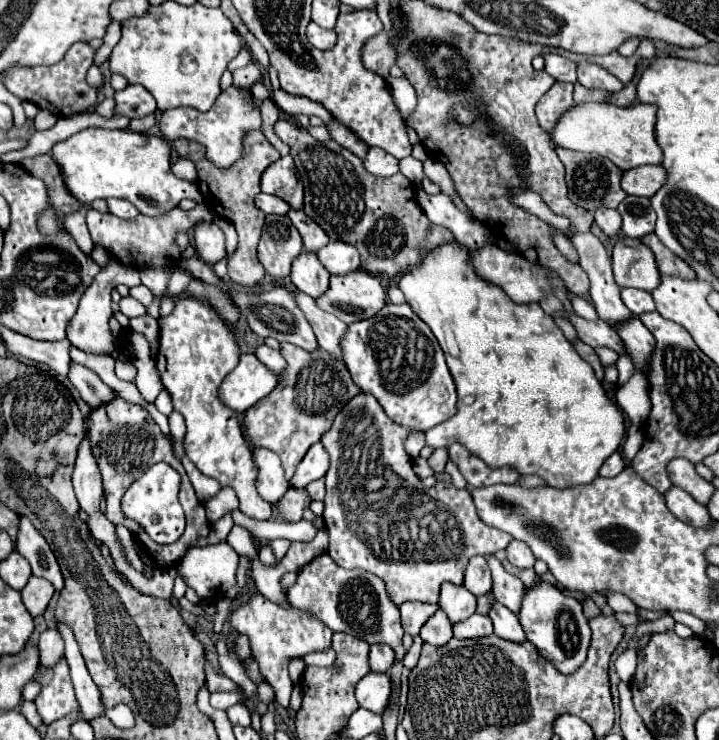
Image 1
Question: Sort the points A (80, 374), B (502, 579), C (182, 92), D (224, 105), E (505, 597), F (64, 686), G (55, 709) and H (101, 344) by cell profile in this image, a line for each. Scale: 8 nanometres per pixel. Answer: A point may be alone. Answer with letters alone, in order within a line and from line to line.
A
B E
C
D
F G
H

